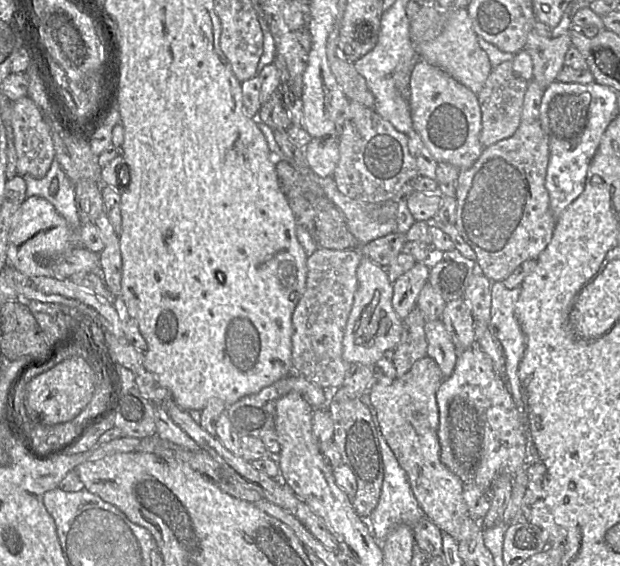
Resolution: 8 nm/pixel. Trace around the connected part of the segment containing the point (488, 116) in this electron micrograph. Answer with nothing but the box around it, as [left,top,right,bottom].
[477,61,528,148]

